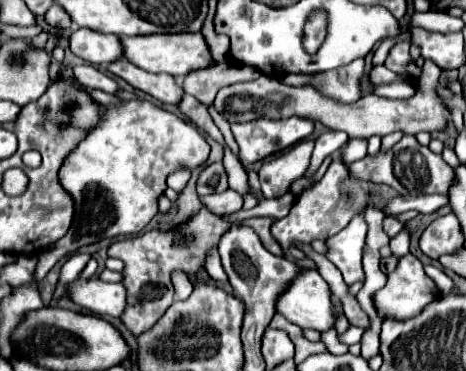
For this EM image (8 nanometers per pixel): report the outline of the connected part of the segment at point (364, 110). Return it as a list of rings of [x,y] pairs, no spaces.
[[[425,61],[423,65],[423,75],[417,79],[417,93],[411,99],[405,101],[395,101],[395,99],[383,99],[373,93],[365,93],[365,99],[359,99],[357,103],[345,105],[337,103],[335,99],[323,95],[311,85],[303,87],[291,87],[285,83],[279,83],[273,77],[261,75],[259,79],[251,83],[237,83],[237,85],[227,85],[223,87],[217,97],[215,97],[215,109],[221,113],[229,123],[247,123],[251,119],[289,119],[289,117],[301,117],[301,119],[311,119],[319,121],[325,127],[333,131],[345,131],[349,137],[361,137],[369,139],[371,135],[387,135],[391,131],[403,131],[407,135],[415,135],[419,131],[443,131],[447,123],[447,109],[445,101],[437,97],[435,87],[439,83],[441,69]]]

